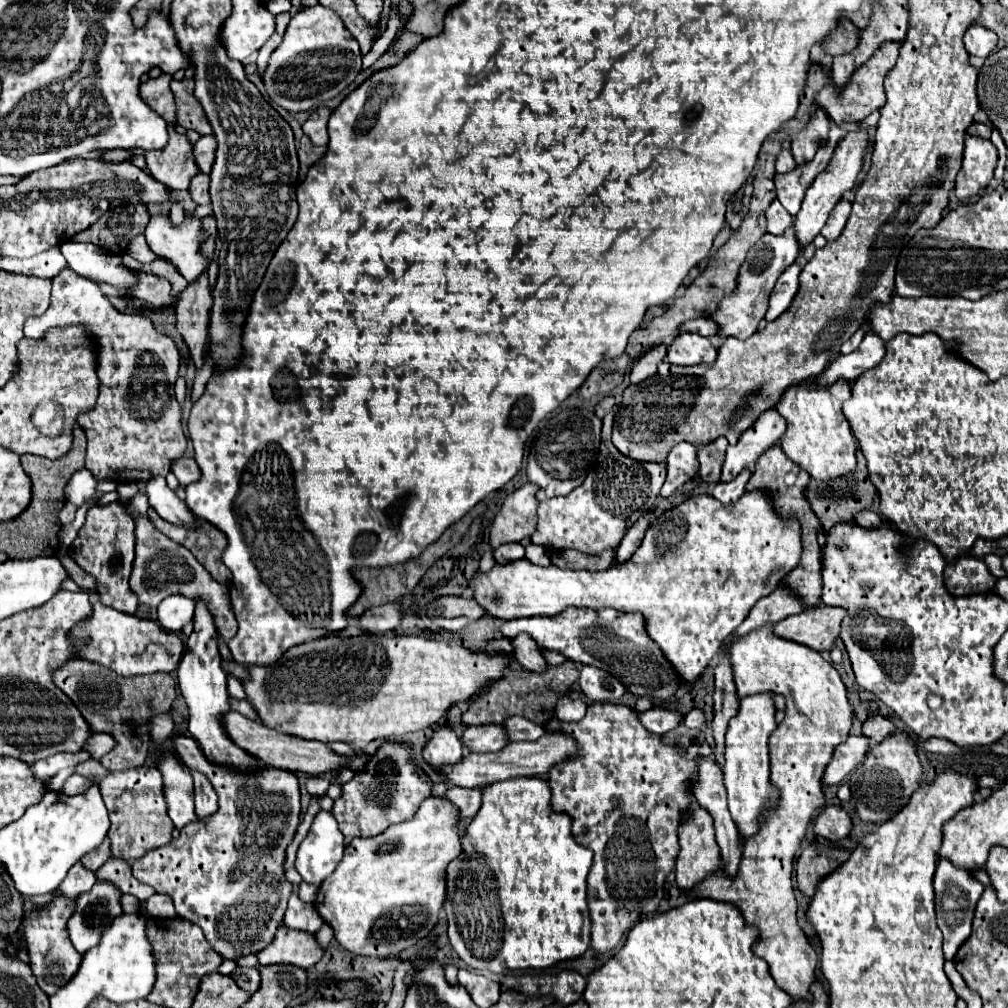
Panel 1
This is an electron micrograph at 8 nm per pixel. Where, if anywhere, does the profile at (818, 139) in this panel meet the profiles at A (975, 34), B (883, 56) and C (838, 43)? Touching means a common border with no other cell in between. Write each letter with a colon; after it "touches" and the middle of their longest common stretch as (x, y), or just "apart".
A: apart
B: touches (826, 113)
C: apart

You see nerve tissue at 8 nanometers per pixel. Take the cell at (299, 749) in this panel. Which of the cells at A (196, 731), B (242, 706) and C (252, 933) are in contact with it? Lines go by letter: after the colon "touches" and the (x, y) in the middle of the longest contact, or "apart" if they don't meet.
A: touches (236, 744)
B: touches (243, 715)
C: touches (281, 768)

